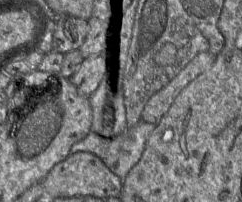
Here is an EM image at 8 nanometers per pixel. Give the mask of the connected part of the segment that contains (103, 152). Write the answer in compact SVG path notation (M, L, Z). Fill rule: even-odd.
M140 120L115 137L103 137L89 132L72 145L70 153L89 152L96 155L120 179L124 179L139 161L148 137L156 124Z

